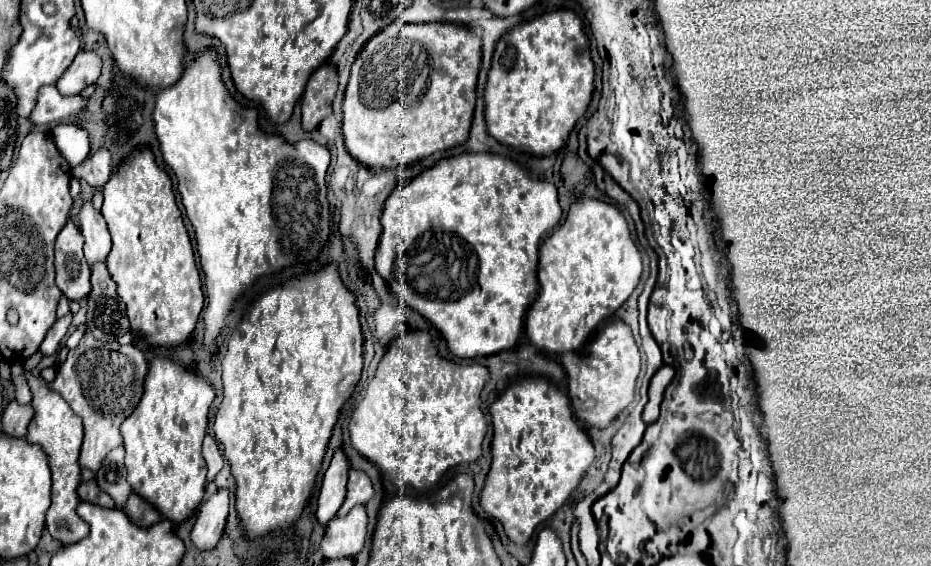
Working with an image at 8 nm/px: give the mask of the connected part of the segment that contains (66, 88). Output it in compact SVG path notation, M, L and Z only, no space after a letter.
M80 50L76 54L74 62L58 78L56 88L62 94L80 94L80 90L84 90L86 86L96 84L98 76L100 76L100 68L102 68L100 56L96 56L94 52L88 52L88 50Z

